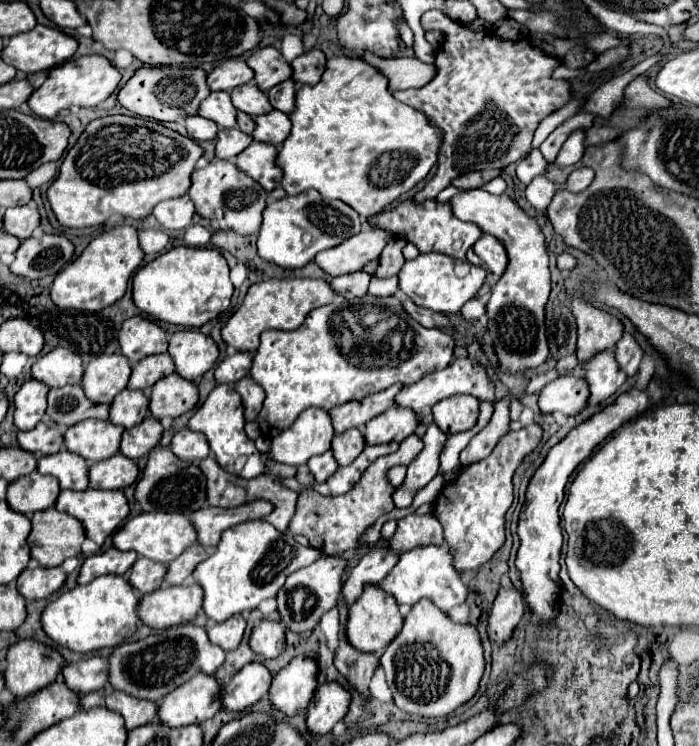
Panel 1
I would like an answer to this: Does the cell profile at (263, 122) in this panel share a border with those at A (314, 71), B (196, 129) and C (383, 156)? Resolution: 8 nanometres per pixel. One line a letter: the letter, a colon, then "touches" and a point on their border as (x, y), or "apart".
A: apart
B: apart
C: touches (290, 130)

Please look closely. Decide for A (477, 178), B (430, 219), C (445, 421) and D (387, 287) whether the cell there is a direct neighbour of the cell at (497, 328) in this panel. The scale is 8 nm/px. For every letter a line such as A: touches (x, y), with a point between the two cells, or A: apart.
A: touches (470, 188)
B: touches (463, 219)
C: apart
D: apart

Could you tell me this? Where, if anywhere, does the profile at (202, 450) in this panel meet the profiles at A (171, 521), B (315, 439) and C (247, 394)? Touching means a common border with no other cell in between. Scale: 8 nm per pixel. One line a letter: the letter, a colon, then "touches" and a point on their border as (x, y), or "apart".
A: apart
B: apart
C: apart

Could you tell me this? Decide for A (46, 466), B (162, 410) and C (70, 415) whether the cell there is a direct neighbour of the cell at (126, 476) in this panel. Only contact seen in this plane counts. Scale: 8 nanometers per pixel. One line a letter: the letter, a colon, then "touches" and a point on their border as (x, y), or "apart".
A: touches (88, 475)
B: apart
C: apart

